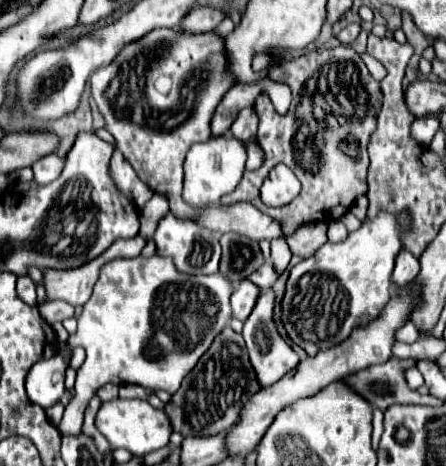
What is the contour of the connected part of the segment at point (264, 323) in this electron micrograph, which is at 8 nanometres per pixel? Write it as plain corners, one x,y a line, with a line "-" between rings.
267,290
267,292
261,292
251,316
247,318
245,326
243,326
243,338
247,342
247,350
249,350
249,358
251,358
251,364
257,372
257,378
259,382
265,386
271,386
275,384
277,380
281,380
291,368
295,368
299,364
299,356
297,352
279,336
277,332
277,326
273,322
273,308
275,308
275,292
273,290

